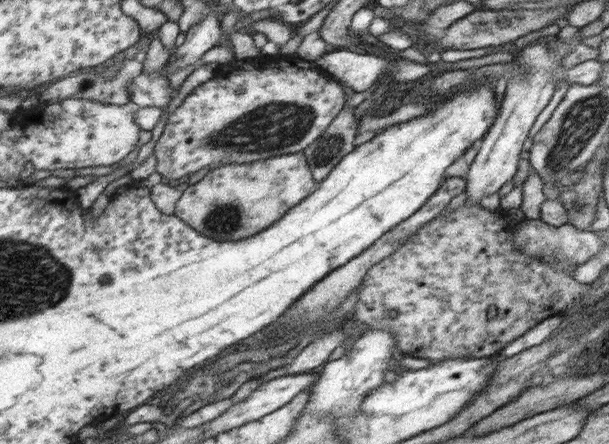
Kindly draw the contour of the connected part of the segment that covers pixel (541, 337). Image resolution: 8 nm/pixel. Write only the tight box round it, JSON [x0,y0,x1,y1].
[499,315,562,358]

